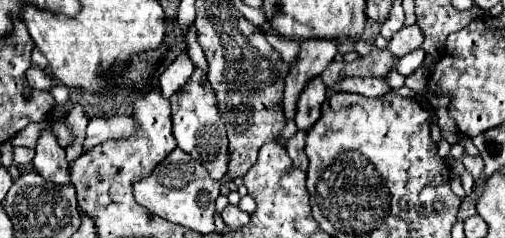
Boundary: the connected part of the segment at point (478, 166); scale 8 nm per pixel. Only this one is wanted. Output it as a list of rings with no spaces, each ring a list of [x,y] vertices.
[[[464,153],[464,155],[462,155],[462,163],[464,163],[466,171],[472,173],[474,183],[476,183],[476,195],[480,197],[480,195],[482,195],[482,189],[484,189],[484,183],[486,183],[484,179],[480,179],[482,169],[484,169],[484,161],[482,161],[482,157],[480,157],[480,155],[468,155],[468,153]]]

